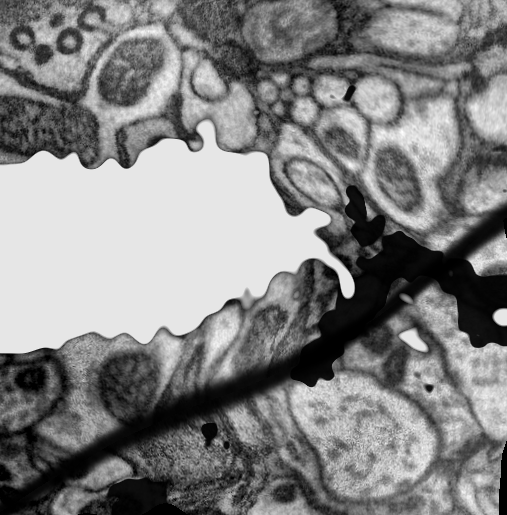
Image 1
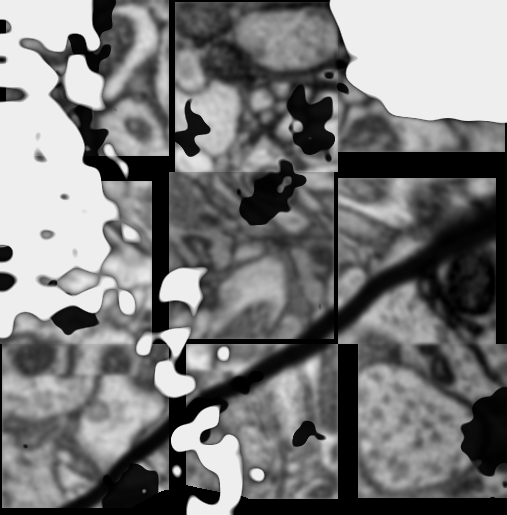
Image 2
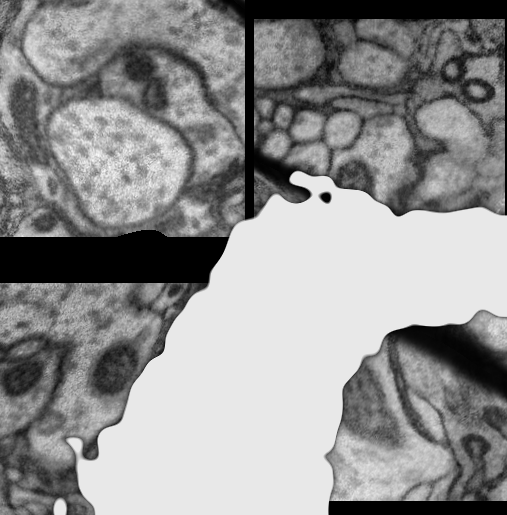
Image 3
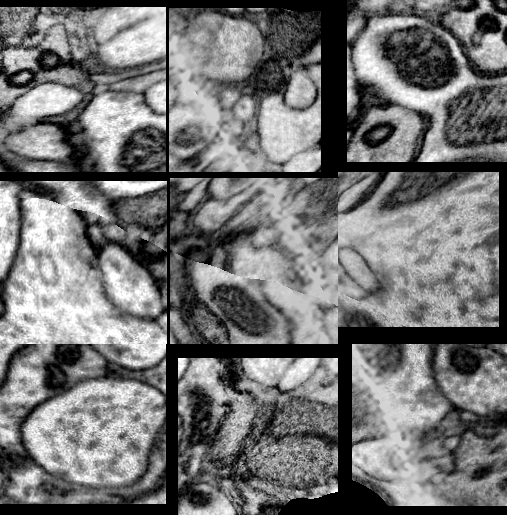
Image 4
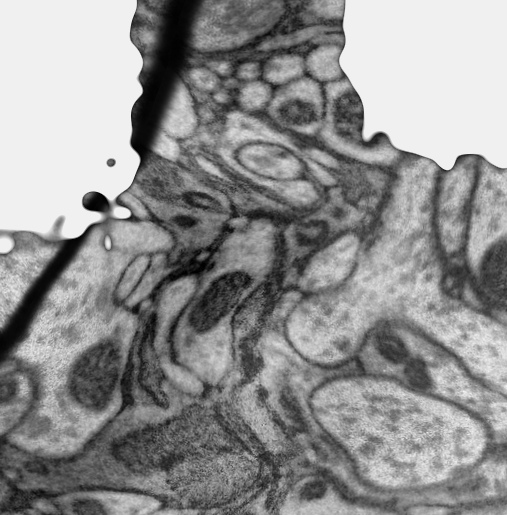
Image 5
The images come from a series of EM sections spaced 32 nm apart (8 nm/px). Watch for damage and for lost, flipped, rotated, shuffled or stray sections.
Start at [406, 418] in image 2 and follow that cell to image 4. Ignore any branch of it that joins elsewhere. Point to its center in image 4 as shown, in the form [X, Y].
[94, 436]

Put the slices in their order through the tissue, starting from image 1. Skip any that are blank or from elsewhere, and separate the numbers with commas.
1, 5, 4, 3, 2

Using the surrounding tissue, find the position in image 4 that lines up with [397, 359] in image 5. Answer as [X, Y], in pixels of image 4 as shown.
[69, 361]

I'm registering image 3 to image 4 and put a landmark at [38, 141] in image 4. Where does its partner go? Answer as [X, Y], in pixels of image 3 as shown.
[444, 174]

